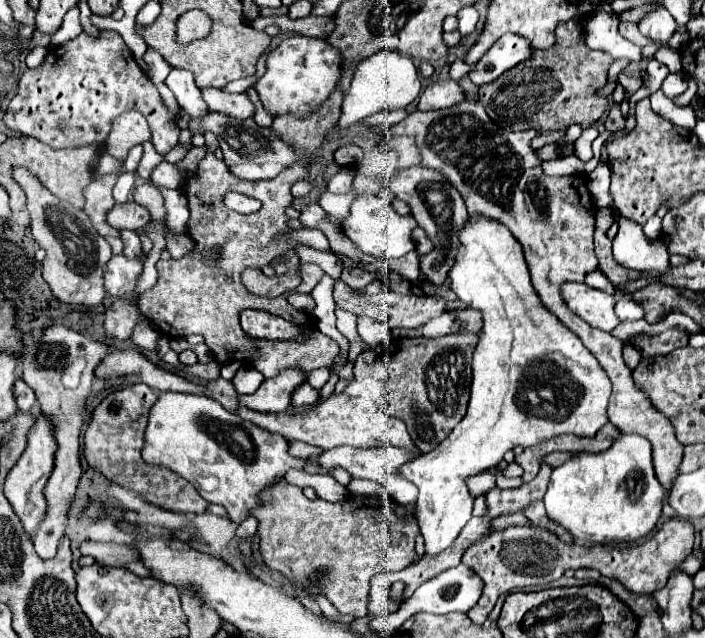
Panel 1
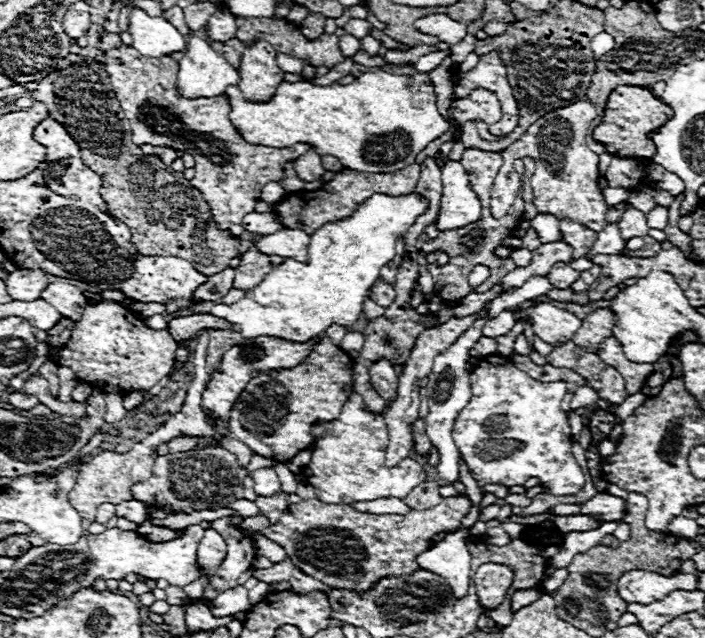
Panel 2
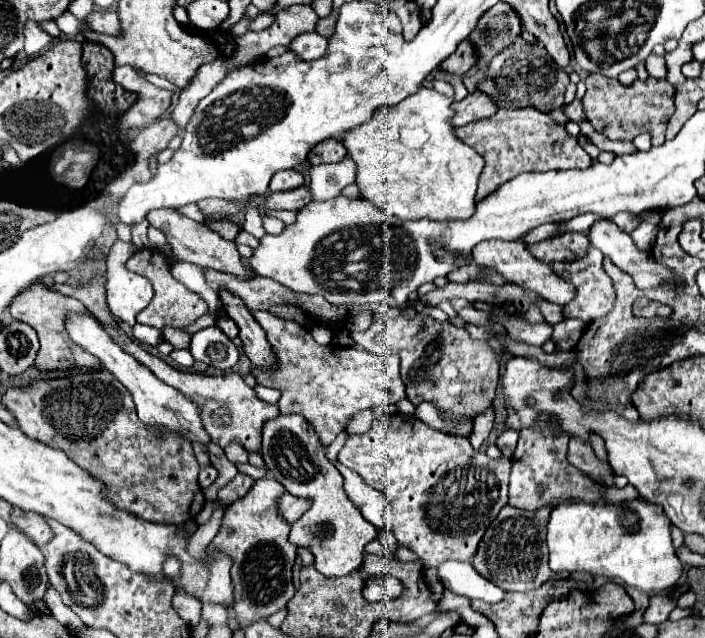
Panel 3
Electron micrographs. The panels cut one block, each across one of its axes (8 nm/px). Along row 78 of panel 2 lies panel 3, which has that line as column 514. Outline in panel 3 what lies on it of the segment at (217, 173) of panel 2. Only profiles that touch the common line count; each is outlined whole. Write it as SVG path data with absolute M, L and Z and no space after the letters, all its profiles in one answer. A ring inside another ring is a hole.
M522 108L522 110L498 110L490 118L474 120L466 126L454 128L454 136L472 146L484 158L484 170L478 182L476 200L490 196L504 182L522 172L546 172L546 170L572 170L592 166L592 158L582 150L578 140L566 132L562 124L556 124L548 114Z

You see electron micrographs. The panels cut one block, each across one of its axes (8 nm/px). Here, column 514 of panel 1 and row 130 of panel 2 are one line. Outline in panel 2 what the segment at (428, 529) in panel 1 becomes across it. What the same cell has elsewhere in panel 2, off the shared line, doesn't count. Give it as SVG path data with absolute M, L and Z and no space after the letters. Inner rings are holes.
M366 72L344 86L338 82L330 86L282 82L276 98L266 104L246 102L238 86L228 86L226 96L232 104L230 120L238 126L246 142L270 148L306 142L320 156L336 156L348 170L386 174L414 164L416 156L448 130L448 122L438 112L436 92L430 82L424 72L412 76Z

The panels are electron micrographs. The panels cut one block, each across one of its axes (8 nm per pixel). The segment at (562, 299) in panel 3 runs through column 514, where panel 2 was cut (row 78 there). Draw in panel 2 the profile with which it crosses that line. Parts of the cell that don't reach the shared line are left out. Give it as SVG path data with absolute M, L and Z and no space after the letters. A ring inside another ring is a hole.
M258 40L246 46L240 64L240 90L250 102L268 102L274 98L280 82L284 82L284 72L276 64L276 50Z

